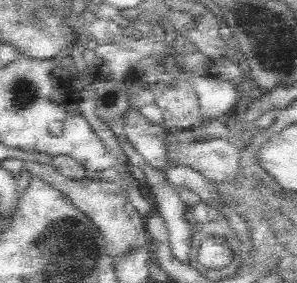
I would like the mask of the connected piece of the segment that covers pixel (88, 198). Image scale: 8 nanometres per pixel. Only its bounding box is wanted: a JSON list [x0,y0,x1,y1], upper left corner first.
[25,160,149,258]

